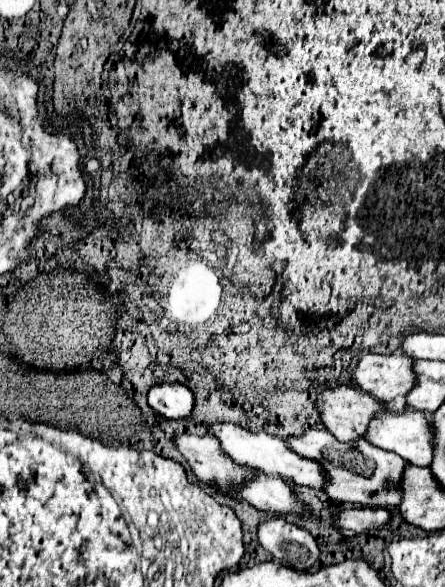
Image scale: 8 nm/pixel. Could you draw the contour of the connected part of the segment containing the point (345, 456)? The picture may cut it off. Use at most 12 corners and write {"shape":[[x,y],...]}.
{"shape":[[310,429],[288,441],[316,459],[340,503],[396,507],[406,459]]}

